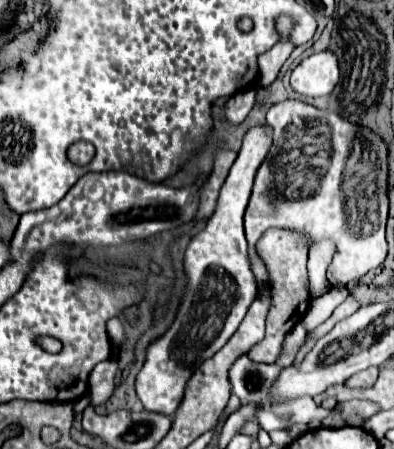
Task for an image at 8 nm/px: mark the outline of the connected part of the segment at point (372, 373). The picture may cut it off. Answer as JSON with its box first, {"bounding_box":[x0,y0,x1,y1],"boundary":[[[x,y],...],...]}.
{"bounding_box":[346,368,378,388],"boundary":[[[368,368],[366,372],[354,374],[346,384],[350,388],[370,388],[370,386],[374,386],[376,378],[378,378],[378,368]]]}

